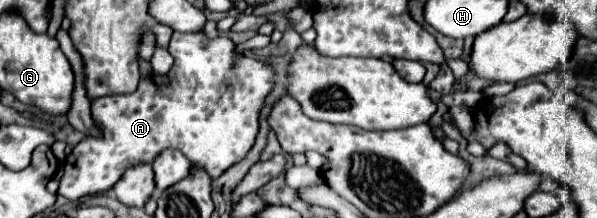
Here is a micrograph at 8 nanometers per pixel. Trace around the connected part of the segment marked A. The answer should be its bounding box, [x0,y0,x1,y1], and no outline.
[58,31,274,201]

